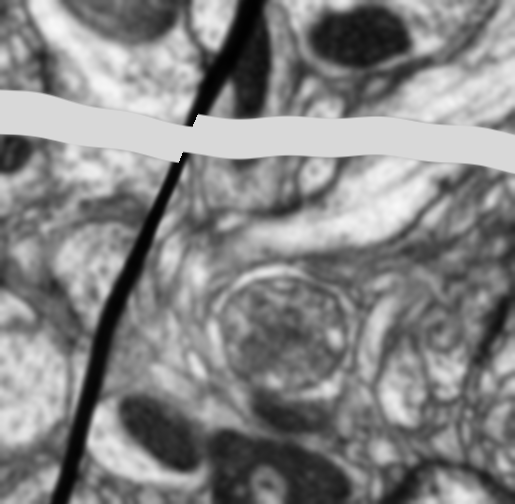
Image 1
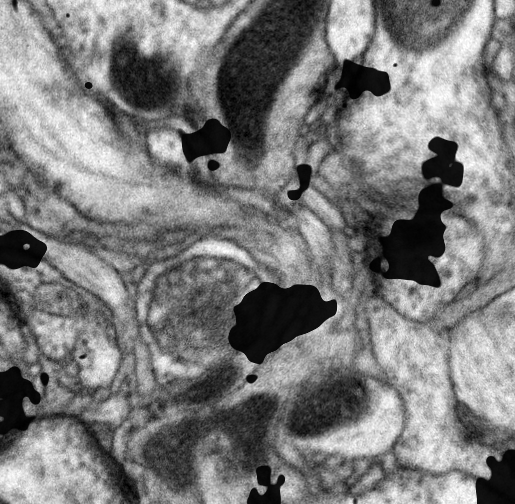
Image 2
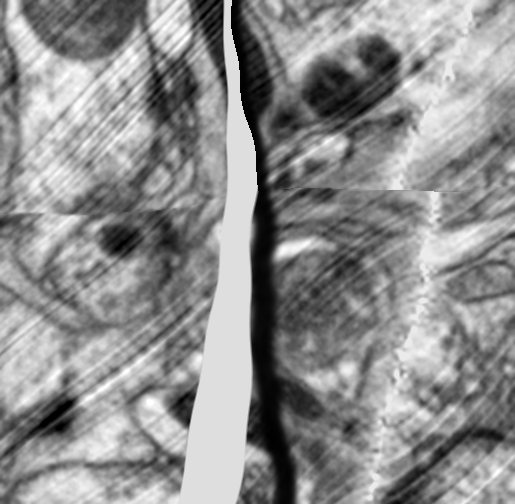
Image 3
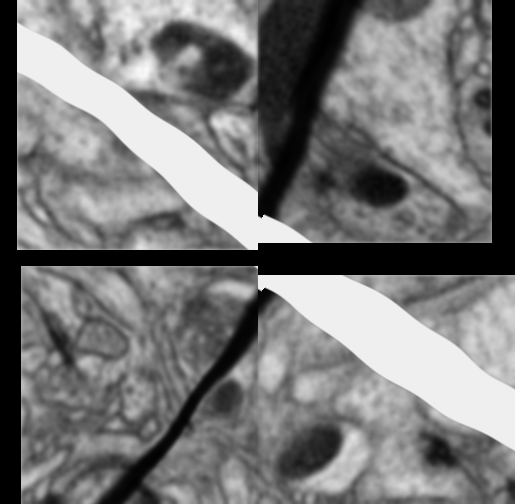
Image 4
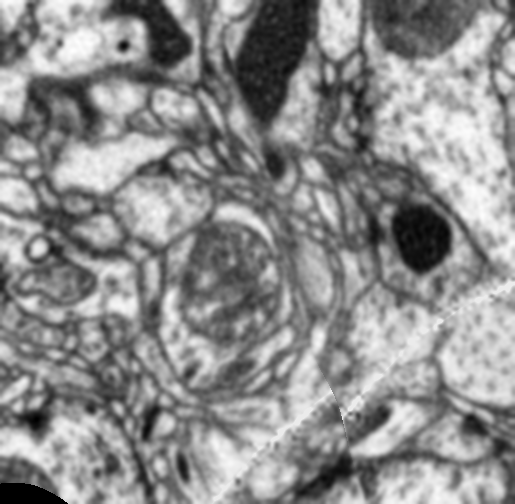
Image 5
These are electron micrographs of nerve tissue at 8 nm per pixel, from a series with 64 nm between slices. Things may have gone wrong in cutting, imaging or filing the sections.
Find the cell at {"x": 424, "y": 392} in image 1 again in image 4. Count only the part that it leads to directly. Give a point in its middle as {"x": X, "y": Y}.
{"x": 137, "y": 394}

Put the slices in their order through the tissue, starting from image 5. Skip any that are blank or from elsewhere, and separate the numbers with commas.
5, 4, 3, 2, 1

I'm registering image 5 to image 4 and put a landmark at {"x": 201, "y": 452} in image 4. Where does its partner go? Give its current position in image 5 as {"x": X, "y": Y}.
{"x": 180, "y": 430}

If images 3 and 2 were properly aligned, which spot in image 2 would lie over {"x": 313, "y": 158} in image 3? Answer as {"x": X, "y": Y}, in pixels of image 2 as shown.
{"x": 176, "y": 159}

